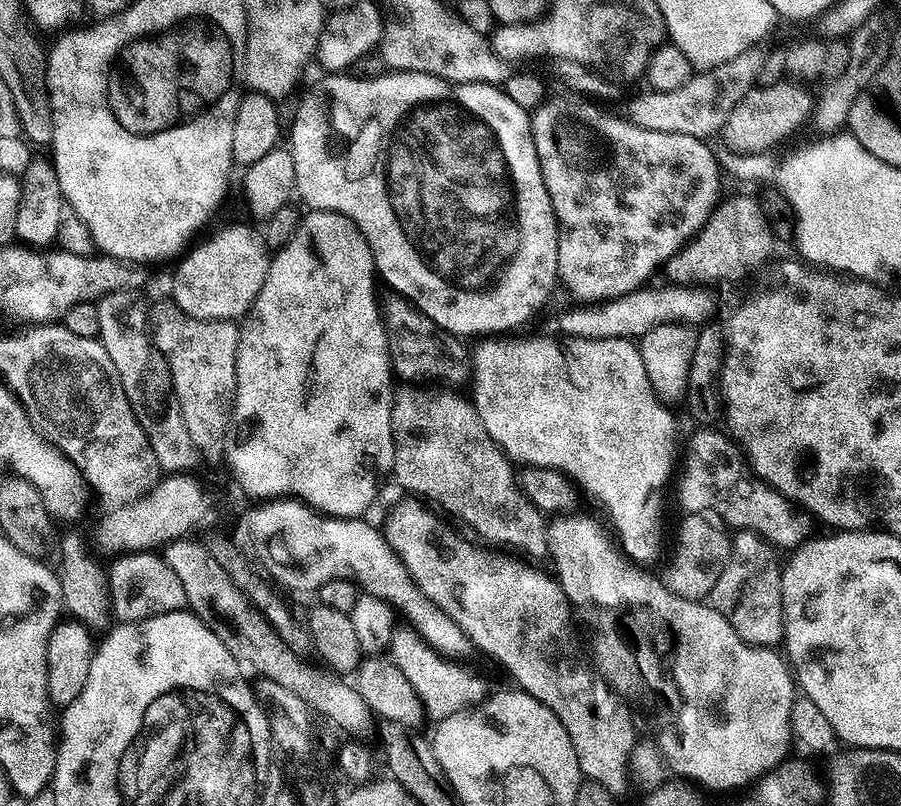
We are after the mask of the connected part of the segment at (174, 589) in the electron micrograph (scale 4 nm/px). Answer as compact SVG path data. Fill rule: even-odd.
M149 551L129 552L115 557L112 565L107 565L106 575L108 578L108 601L111 604L113 617L122 624L137 624L143 620L149 620L162 614L181 611L186 605L186 590L182 590L182 582L170 566L166 566L159 556L152 556Z

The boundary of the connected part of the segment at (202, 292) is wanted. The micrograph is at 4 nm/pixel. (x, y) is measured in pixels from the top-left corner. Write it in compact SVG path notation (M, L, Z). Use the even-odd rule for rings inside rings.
M236 224L233 228L224 228L208 242L202 243L177 266L176 273L172 276L171 303L199 320L235 321L237 318L243 318L252 307L254 298L258 298L258 290L262 290L262 282L266 282L269 259L270 252L265 248L263 239L257 233L255 236L246 225Z

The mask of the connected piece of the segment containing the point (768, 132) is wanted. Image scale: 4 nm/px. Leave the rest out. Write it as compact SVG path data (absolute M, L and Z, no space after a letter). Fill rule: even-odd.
M785 78L777 84L766 84L751 88L730 110L730 118L726 118L722 133L723 143L733 152L745 152L747 156L768 154L771 148L788 140L808 119L814 116L814 96L807 92L803 83L792 78Z

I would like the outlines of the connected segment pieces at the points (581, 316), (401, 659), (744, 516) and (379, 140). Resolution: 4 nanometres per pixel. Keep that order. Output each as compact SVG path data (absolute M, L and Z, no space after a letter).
M676 286L672 292L646 292L637 290L627 292L625 296L615 296L603 302L584 302L580 308L572 308L564 312L556 320L559 335L574 340L605 340L606 338L622 338L635 341L645 336L654 326L663 324L691 324L704 326L712 316L712 296L707 287Z
M411 626L397 627L393 631L392 639L390 641L390 659L396 663L398 670L402 670L402 674L406 678L408 687L412 689L412 695L424 707L424 712L428 716L433 716L433 721L439 722L450 718L450 714L458 714L464 712L468 708L474 707L475 704L480 704L484 701L484 697L489 695L490 687L480 676L475 676L466 665L460 664L464 662L457 662L455 659L447 656L441 656L435 648L421 638L419 632Z
M700 431L704 432L693 438L692 445L688 448L688 462L682 466L684 474L680 478L680 504L685 508L685 513L711 513L729 529L756 532L763 540L780 550L795 550L809 539L809 521L784 496L760 483L746 471L745 461L737 447L723 431Z
M389 70L378 78L370 78L369 80L360 80L355 74L328 74L325 80L320 80L308 93L303 93L300 105L298 106L298 114L294 118L294 122L290 125L292 132L292 143L290 149L294 160L294 178L296 179L295 195L301 196L308 203L309 209L318 212L337 212L343 216L349 216L354 222L354 226L358 226L358 230L366 238L366 242L370 246L370 254L376 263L376 275L381 281L384 280L393 288L392 292L397 297L404 297L412 307L420 311L437 329L440 328L444 332L449 332L452 336L484 336L480 338L488 338L491 332L504 332L500 334L508 334L511 328L516 328L519 324L524 324L548 299L552 296L552 291L558 288L558 225L556 215L552 209L550 202L550 194L544 185L542 178L542 170L538 162L538 154L536 147L532 141L532 126L530 123L529 113L522 106L518 106L518 102L514 102L514 98L510 98L505 94L503 87L495 84L452 84L448 80L443 80L437 76L430 74L422 74L421 72L398 72Z

